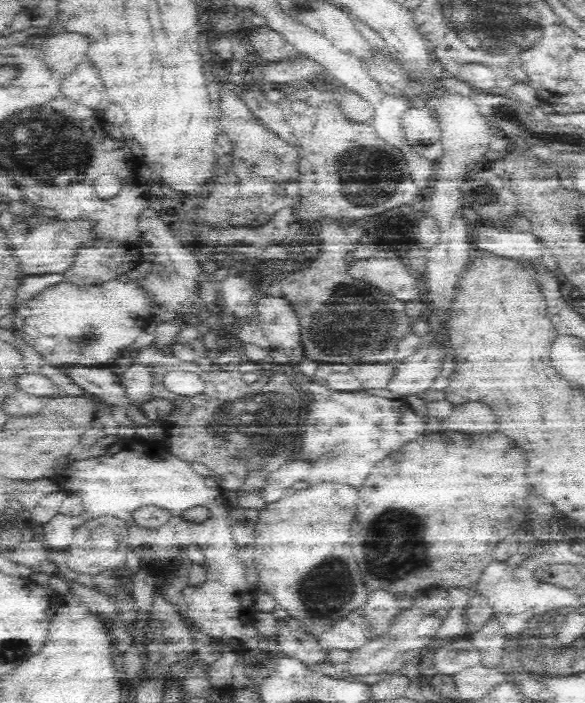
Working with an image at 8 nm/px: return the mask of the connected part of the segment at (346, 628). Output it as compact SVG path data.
M354 612L345 620L338 621L338 624L330 629L328 633L320 636L324 647L346 649L355 651L365 645L371 639L372 633L366 626L366 620L360 617L360 612Z

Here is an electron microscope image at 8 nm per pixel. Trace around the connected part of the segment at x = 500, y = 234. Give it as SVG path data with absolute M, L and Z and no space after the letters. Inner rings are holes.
M479 223L473 227L469 239L473 253L489 252L518 262L532 262L543 258L548 268L556 268L555 256L534 236L532 230L508 230L496 223Z

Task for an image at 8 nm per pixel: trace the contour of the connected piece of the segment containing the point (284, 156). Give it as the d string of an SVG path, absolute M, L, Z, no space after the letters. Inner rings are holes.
M222 86L219 92L220 138L231 142L232 162L228 168L216 174L210 184L204 188L204 200L196 206L198 220L226 228L226 226L266 226L276 212L301 208L303 201L301 190L298 190L297 148L278 136L274 130L262 124L260 118L249 109L240 90ZM214 190L214 194L212 194ZM278 192L283 192L280 196Z

